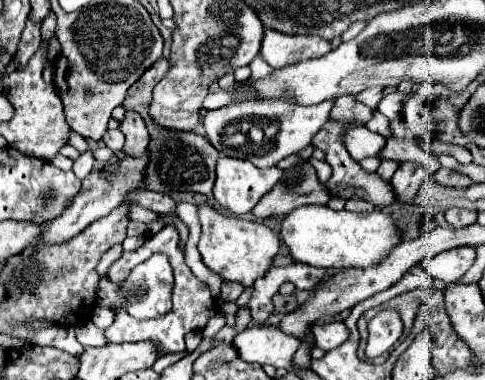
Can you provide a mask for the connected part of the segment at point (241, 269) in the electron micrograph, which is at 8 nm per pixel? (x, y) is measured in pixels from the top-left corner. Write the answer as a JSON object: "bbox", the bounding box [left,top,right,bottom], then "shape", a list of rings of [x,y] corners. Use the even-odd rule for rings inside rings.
{"bbox":[196,203,280,287],"shape":[[[200,203],[196,209],[202,225],[198,251],[210,269],[220,273],[224,281],[238,281],[244,287],[252,285],[258,277],[262,277],[262,273],[266,273],[280,249],[280,239],[270,227],[258,221],[244,221],[242,217],[222,215],[208,203]]]}

